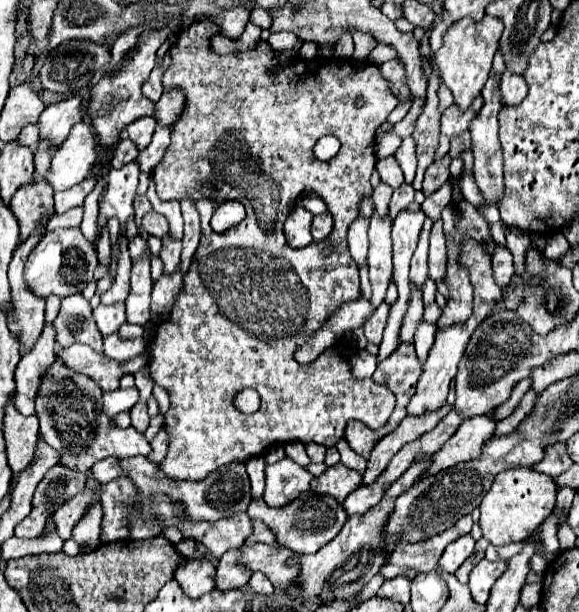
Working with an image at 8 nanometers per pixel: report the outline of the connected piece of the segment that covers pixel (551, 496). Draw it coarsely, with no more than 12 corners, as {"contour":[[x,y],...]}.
{"contour":[[532,467],[498,473],[480,503],[492,545],[528,539],[556,483]]}

